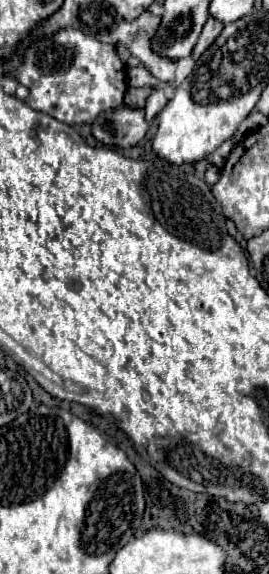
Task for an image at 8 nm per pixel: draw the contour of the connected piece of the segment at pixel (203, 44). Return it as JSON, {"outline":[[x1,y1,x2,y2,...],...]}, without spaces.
{"outline":[[209,17,209,19,207,19,207,23,205,23,201,35,199,35,199,41,197,41,195,49,193,49,193,59,199,59,199,57,203,55,203,51,219,37,219,33,221,33,223,27,225,27,225,25,221,25,221,21,217,21,215,17]]}

